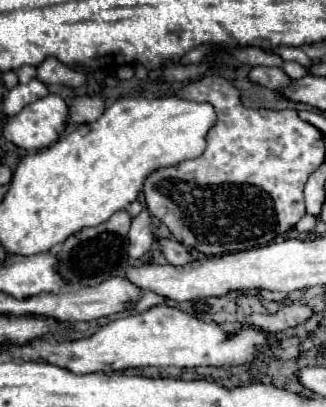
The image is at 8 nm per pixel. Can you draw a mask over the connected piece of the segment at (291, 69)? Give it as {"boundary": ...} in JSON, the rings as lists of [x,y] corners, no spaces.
{"boundary":[[[284,62],[283,70],[291,79],[300,79],[307,75],[307,69],[296,62]]]}

